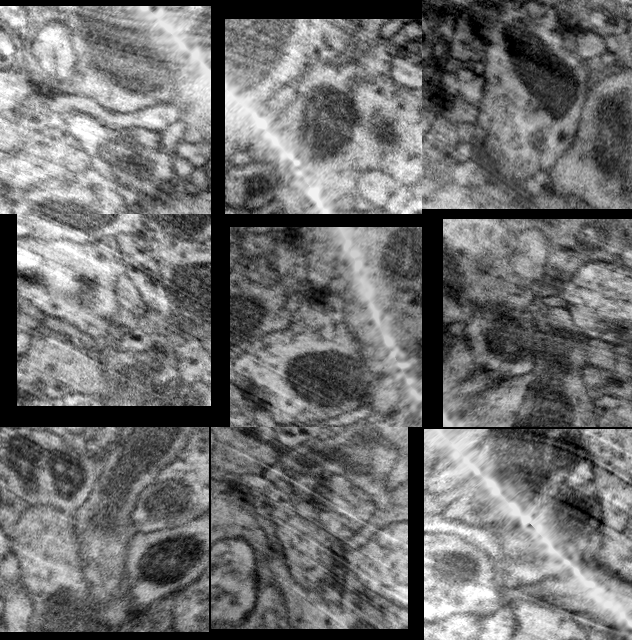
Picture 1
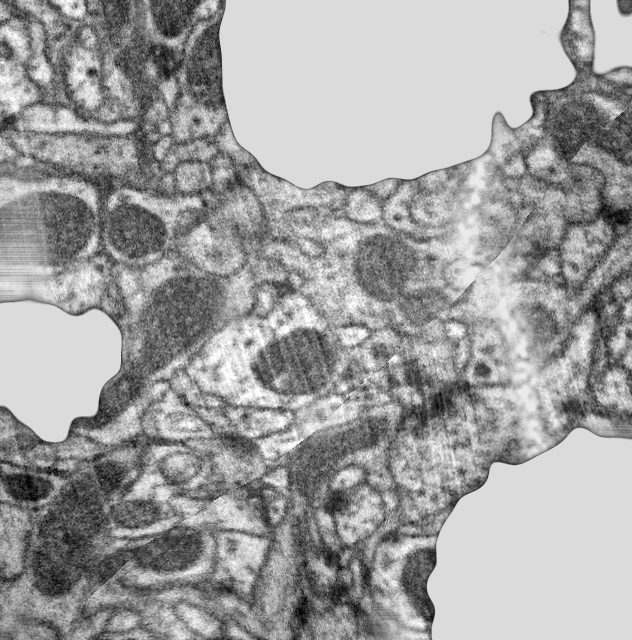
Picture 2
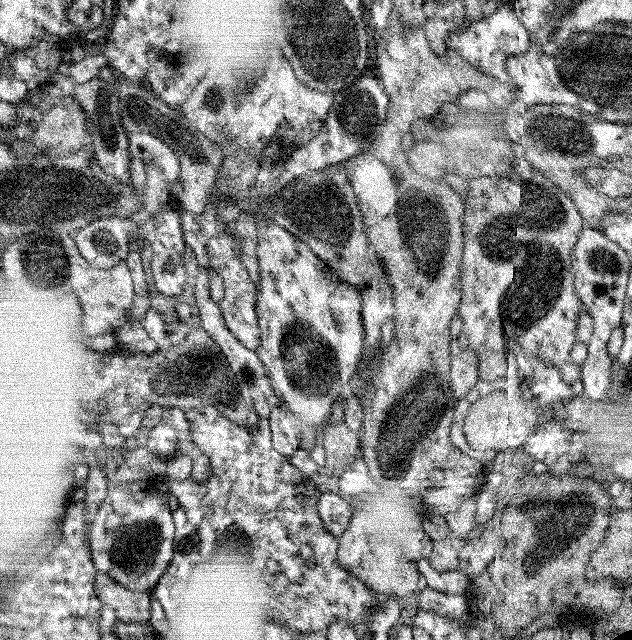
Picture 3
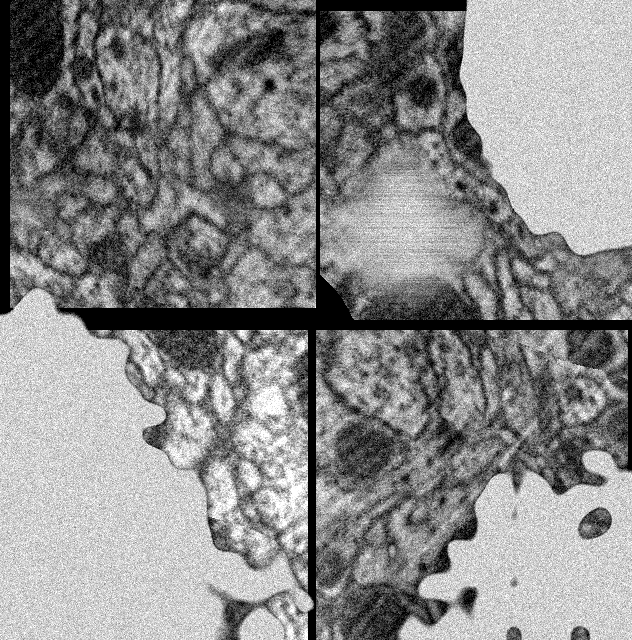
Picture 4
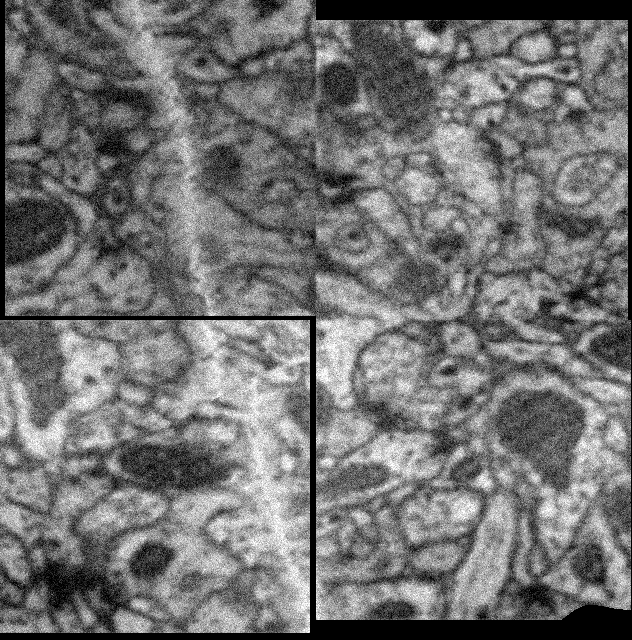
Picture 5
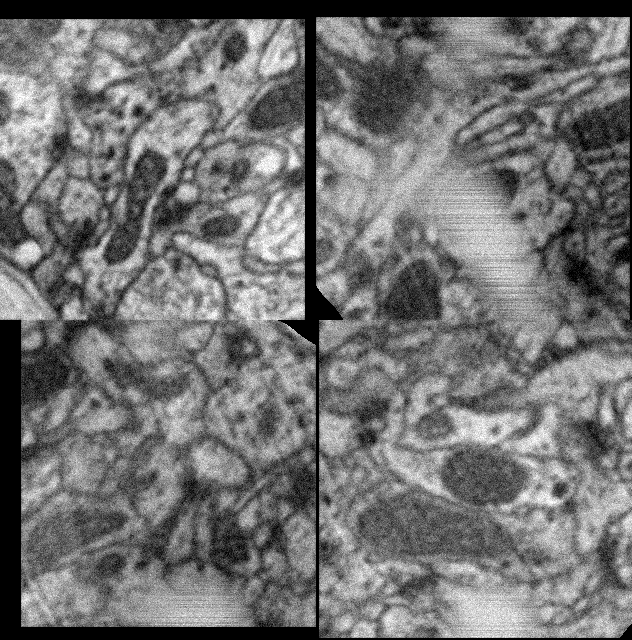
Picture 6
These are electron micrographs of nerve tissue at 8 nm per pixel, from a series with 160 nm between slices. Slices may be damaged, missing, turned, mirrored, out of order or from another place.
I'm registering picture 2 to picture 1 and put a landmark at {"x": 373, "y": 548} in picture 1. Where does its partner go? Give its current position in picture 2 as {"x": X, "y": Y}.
{"x": 377, "y": 565}

